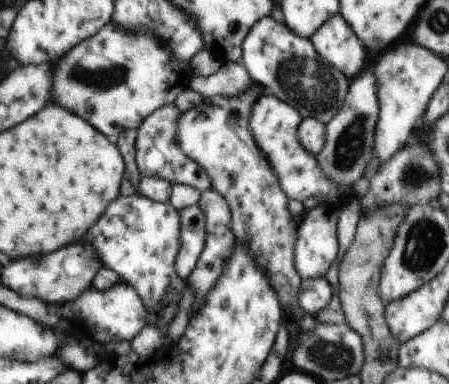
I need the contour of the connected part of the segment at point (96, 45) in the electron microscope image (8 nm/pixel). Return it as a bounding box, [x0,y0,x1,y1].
[51,23,193,144]

